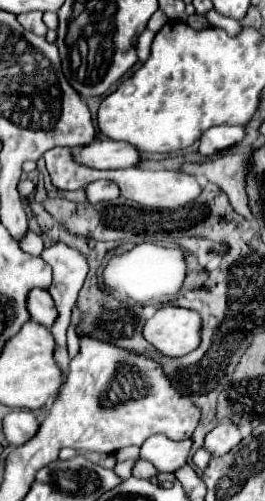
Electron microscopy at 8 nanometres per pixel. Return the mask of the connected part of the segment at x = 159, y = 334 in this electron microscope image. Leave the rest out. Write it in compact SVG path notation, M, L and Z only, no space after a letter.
M161 306L143 326L143 338L163 356L185 356L199 346L201 318L197 312Z

